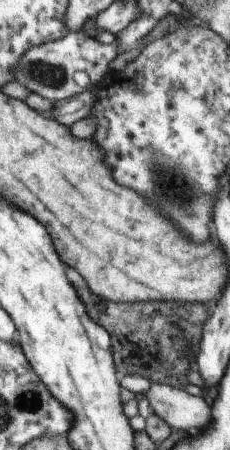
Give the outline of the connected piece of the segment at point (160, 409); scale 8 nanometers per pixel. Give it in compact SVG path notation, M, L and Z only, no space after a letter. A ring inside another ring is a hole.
M151 383L139 397L147 399L149 412L159 416L170 428L197 433L209 421L205 398L190 395L182 389Z

